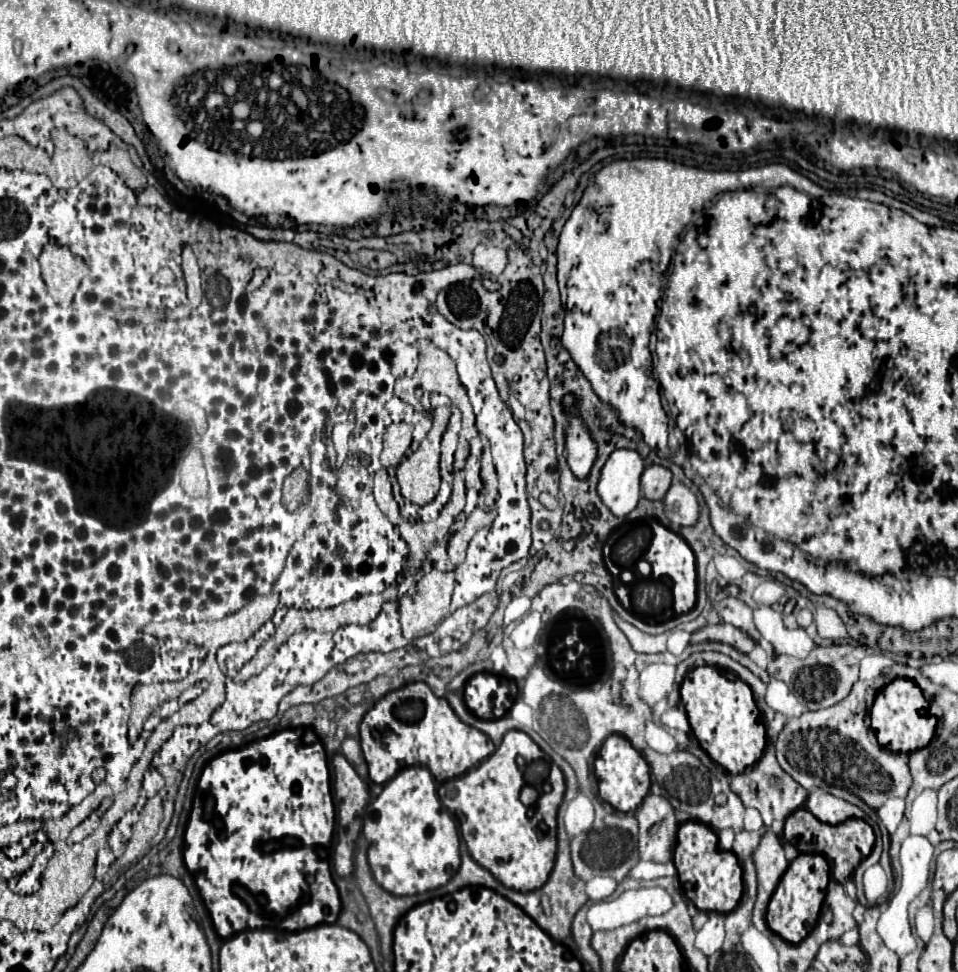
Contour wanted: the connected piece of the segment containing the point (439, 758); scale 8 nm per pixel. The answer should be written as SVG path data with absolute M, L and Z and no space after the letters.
M419 681L391 691L363 717L361 749L369 767L369 779L385 785L397 771L415 765L427 767L437 781L459 777L487 759L495 745L483 731L463 723L443 697L437 697L427 683Z

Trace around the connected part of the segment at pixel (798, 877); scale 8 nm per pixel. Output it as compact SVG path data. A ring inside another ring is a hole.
M815 853L799 855L789 869L785 871L767 911L767 923L771 931L781 935L787 943L799 943L807 933L817 925L819 909L823 905L823 897L827 893L827 885L831 879L831 865L827 857Z

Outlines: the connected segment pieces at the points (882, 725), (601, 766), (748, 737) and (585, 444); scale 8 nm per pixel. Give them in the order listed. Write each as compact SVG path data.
M895 679L885 685L871 709L871 727L883 747L895 753L911 753L929 745L937 729L937 717L929 713L929 701L911 679Z
M611 735L603 743L595 759L595 777L599 781L601 799L623 813L633 813L651 789L651 771L645 757L623 735Z
M711 665L693 669L681 685L681 701L699 745L731 775L737 775L759 761L767 743L765 725L751 687L735 673Z
M565 397L563 405L565 405L567 413L571 415L571 425L567 427L567 457L569 457L567 463L579 479L585 479L593 467L595 457L597 457L597 445L591 439L589 431L585 429L583 421L577 417L575 399Z

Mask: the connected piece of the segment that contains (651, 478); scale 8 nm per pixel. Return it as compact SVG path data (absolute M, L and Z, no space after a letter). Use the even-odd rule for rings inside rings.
M651 465L643 471L643 477L641 477L641 491L647 499L663 499L667 489L671 487L671 471L661 467L661 465Z

